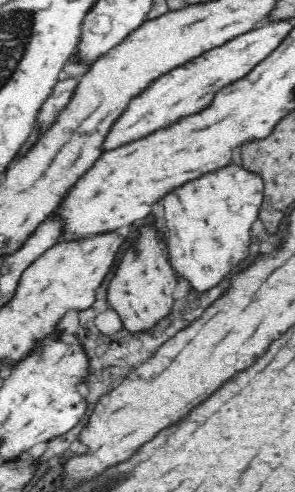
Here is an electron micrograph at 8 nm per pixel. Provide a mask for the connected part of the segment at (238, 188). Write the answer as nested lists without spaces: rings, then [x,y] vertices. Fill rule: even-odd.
[[[232,160],[226,166],[220,166],[213,171],[201,174],[185,182],[181,187],[169,190],[162,198],[165,205],[166,237],[170,253],[170,264],[177,272],[177,276],[186,277],[198,293],[204,293],[216,286],[222,278],[228,276],[234,268],[245,264],[252,255],[249,246],[250,227],[259,216],[258,208],[262,204],[262,175],[246,169],[243,164]]]

